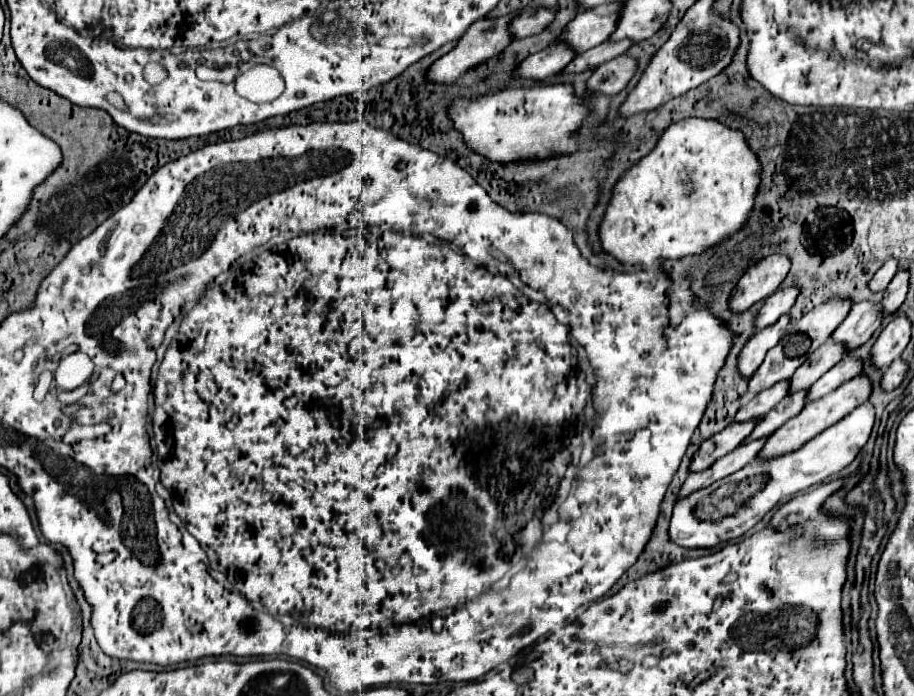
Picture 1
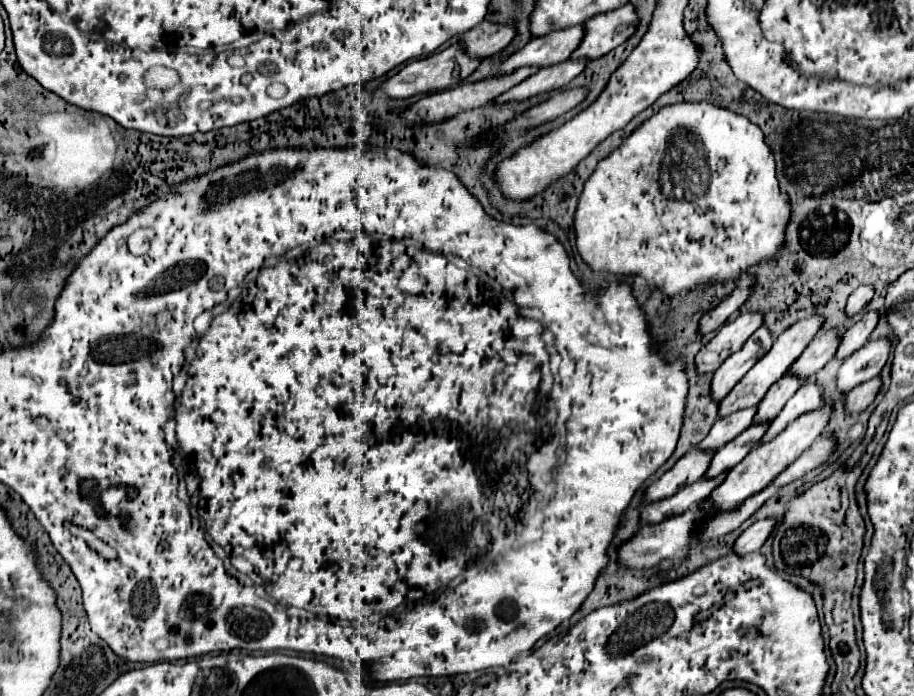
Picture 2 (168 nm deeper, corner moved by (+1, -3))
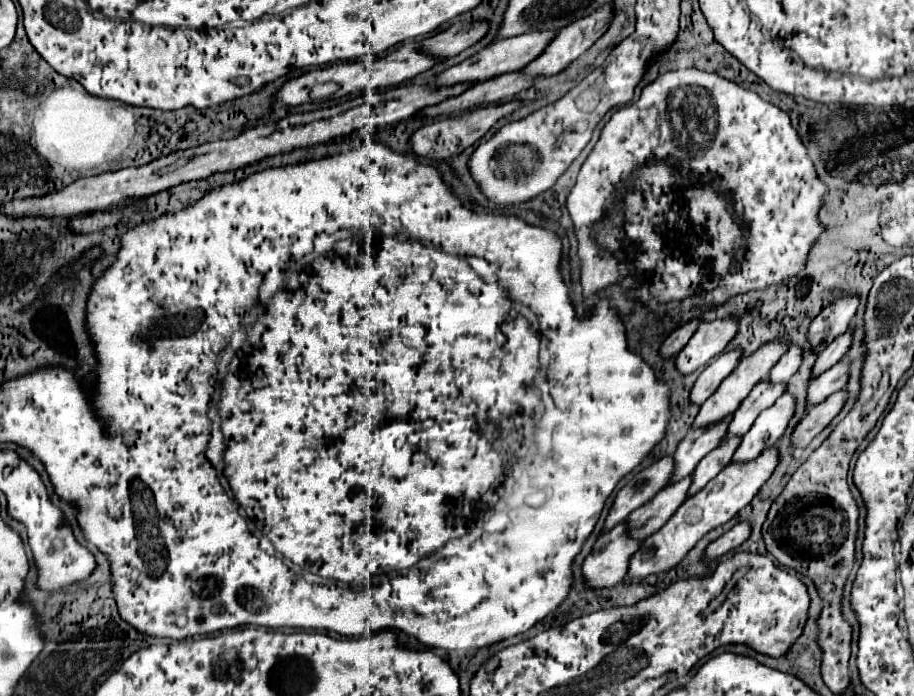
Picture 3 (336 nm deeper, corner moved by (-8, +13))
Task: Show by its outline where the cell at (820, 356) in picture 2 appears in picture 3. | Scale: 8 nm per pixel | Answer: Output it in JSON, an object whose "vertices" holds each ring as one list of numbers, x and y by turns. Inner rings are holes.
{"vertices":[[797,346,789,348,781,356,781,360,771,368,771,372,767,376,767,382,769,384,785,384,785,382,789,382,789,378,797,372,797,368,801,364,801,354,803,354,801,348,797,348]]}

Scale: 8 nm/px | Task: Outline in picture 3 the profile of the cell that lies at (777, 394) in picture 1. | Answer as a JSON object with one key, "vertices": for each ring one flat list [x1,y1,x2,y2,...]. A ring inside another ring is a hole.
{"vertices":[[727,416,721,424,699,428,699,430,691,428,687,432,687,436,681,440,681,444,677,446,677,450,673,454,673,460,677,464,677,468,673,472,673,482,679,482,679,480,683,480,683,476,689,476,695,470,695,466,699,464,699,460,717,448,717,444,721,442,721,438,727,430,729,418,731,416]]}

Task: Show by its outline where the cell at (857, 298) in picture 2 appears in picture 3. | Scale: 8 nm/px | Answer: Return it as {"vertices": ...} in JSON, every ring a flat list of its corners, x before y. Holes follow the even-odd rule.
{"vertices":[[849,294,823,308,817,314,817,318,811,320,807,330,807,342,813,354,821,354,839,334,843,334,849,328,849,322,855,316,857,306,857,296]]}

